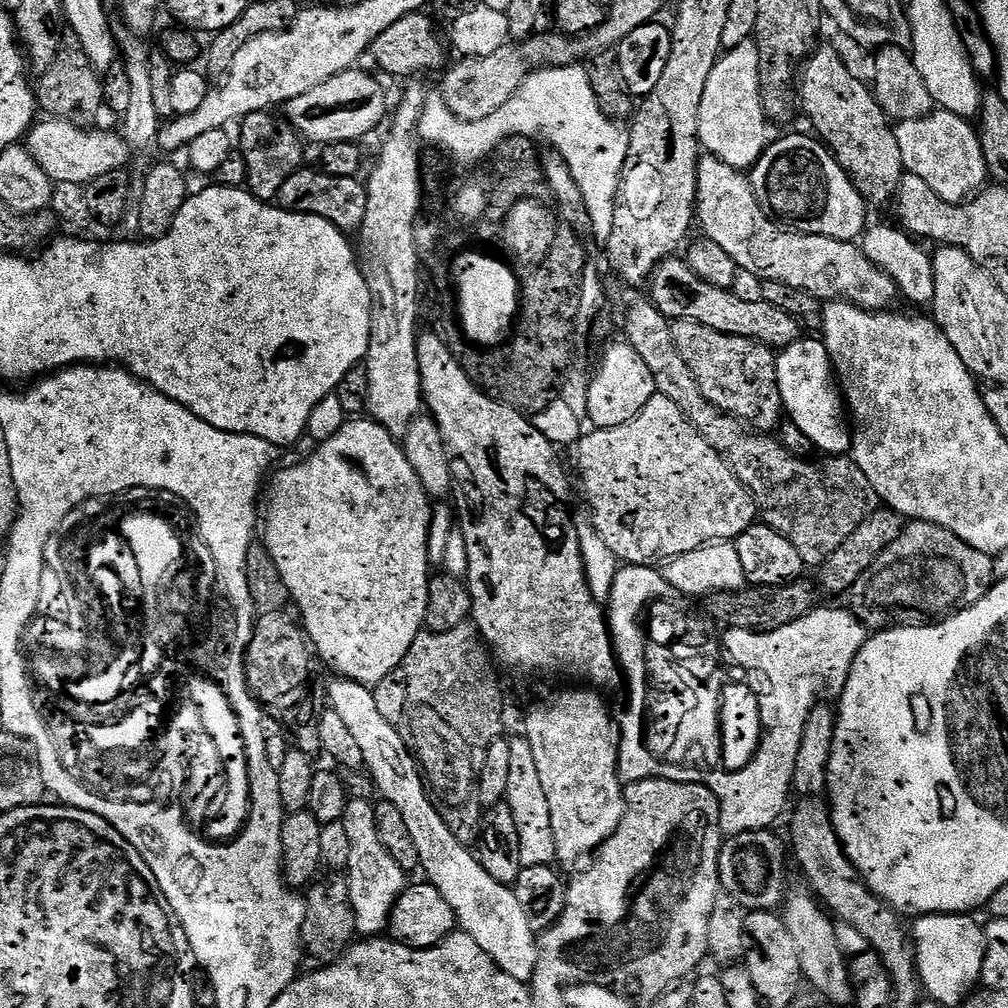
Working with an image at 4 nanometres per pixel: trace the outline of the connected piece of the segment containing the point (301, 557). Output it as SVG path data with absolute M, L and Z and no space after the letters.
M356 418L345 423L344 428L334 438L321 443L317 448L320 449L309 460L304 460L301 464L294 465L293 468L284 468L276 477L275 475L271 477L272 485L269 488L267 485L266 488L268 521L265 524L263 521L262 524L262 543L268 549L270 558L274 558L278 572L282 574L282 580L286 582L286 590L290 590L292 604L300 607L302 627L312 639L312 646L316 649L317 657L329 669L332 667L343 679L359 680L362 684L374 686L403 665L410 646L414 646L414 638L418 638L418 634L426 628L430 583L428 535L432 532L433 501L428 491L422 486L414 466L408 461L401 441L371 418Z

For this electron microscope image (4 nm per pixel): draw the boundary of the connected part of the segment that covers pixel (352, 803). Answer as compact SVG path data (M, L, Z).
M349 799L343 822L347 837L350 838L350 858L346 867L348 893L354 910L356 931L361 937L376 938L389 931L388 920L392 916L392 907L406 887L406 873L394 858L382 846L378 838L376 809L372 800Z

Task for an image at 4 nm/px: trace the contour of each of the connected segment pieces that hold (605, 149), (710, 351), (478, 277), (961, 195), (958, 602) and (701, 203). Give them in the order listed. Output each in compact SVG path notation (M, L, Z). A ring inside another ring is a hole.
M575 64L566 67L541 68L531 71L527 79L521 84L519 90L500 108L484 120L474 122L463 121L454 115L440 94L429 95L423 106L419 118L417 135L423 143L438 146L451 153L451 157L458 162L461 158L472 160L482 154L496 152L499 145L508 138L537 139L537 135L546 138L555 151L563 156L569 166L573 179L580 180L582 186L582 199L592 226L592 232L600 244L606 244L613 230L616 217L616 197L619 193L620 181L623 179L624 164L629 152L629 131L619 123L612 121L601 110L597 95L594 94L591 73L583 69L584 66Z
M675 321L672 333L674 346L678 346L678 354L682 354L682 362L686 362L698 390L702 390L711 404L718 406L718 410L727 416L743 420L745 425L761 434L779 429L785 411L780 402L777 353L773 349L746 338L718 334L718 330L710 330L710 326L698 322Z
M473 253L465 268L467 274L459 298L458 318L465 334L473 340L471 343L486 350L502 343L512 326L514 328L514 321L518 316L515 284L505 268L501 268L498 263L492 263L487 254Z
M933 110L929 116L917 120L899 121L895 130L905 169L911 175L922 178L922 182L926 182L938 198L951 204L963 204L989 183L979 131L958 114Z
M924 520L909 523L898 537L854 582L850 611L869 630L919 626L939 622L961 608L969 608L988 593L994 583L994 560L974 550L962 538Z
M701 155L696 167L695 215L699 227L700 224L704 227L703 235L718 242L734 258L739 271L754 274L762 282L769 280L772 286L784 284L785 289L797 288L822 302L843 301L867 312L891 309L898 300L896 283L866 258L863 247L846 240L808 236L781 226L760 203L751 179L716 156Z

